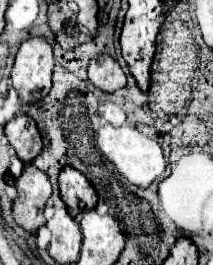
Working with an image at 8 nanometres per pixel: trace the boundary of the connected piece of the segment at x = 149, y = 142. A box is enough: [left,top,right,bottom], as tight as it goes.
[96,125,164,187]

